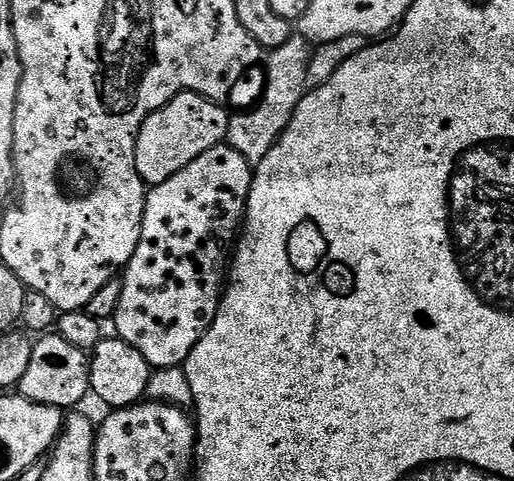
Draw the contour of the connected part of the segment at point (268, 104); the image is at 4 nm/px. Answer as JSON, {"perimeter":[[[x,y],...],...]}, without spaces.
{"perimeter":[[[293,34],[284,46],[272,49],[265,60],[267,86],[259,104],[251,112],[237,115],[234,113],[230,117],[226,141],[253,166],[257,166],[279,140],[288,122],[292,120],[296,106],[306,95],[311,68],[311,52],[313,52],[312,45],[298,34]]]}

